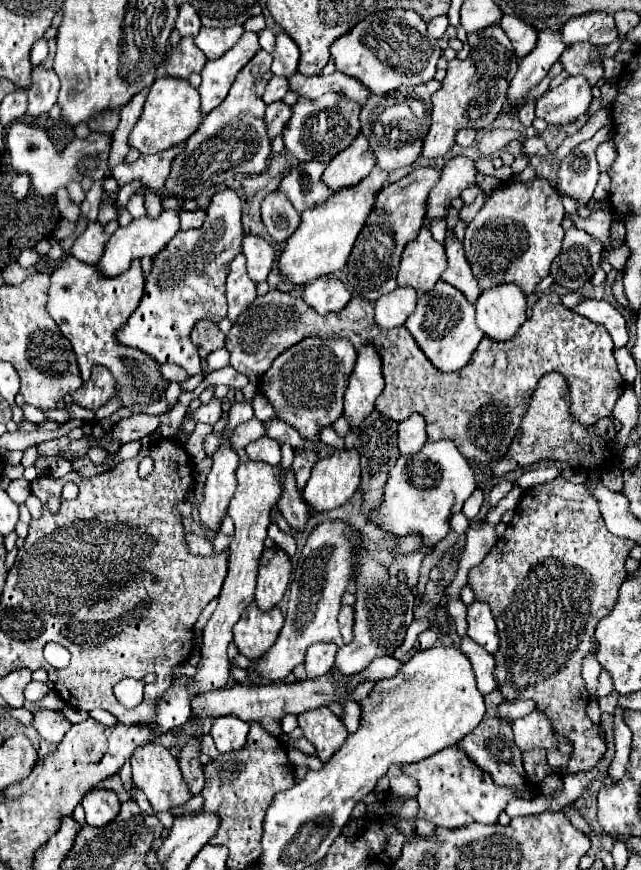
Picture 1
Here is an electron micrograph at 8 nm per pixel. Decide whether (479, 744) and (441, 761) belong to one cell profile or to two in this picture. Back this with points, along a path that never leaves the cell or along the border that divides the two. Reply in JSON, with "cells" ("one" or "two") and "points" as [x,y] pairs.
{"cells":"two","points":[[457,745],[457,747],[461,748],[461,751],[465,752],[465,755],[469,756],[469,759],[472,759],[474,764],[477,764],[485,772]]}

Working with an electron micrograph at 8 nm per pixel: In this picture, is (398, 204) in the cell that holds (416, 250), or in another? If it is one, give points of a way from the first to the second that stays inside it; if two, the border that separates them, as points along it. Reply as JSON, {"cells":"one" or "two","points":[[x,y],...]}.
{"cells":"two","points":[[398,286],[397,275],[402,252],[408,242],[418,237],[422,226],[425,225]]}

